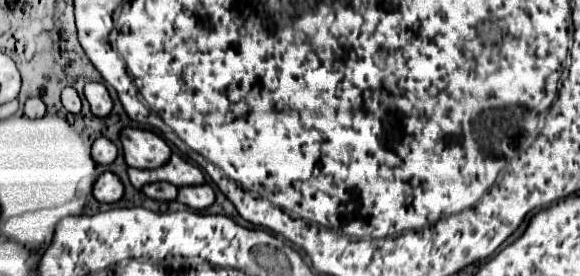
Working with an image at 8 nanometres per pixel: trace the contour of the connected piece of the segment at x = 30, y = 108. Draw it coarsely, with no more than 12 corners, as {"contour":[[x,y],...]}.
{"contour":[[39,98],[25,102],[27,118],[41,118],[45,114],[45,104]]}

